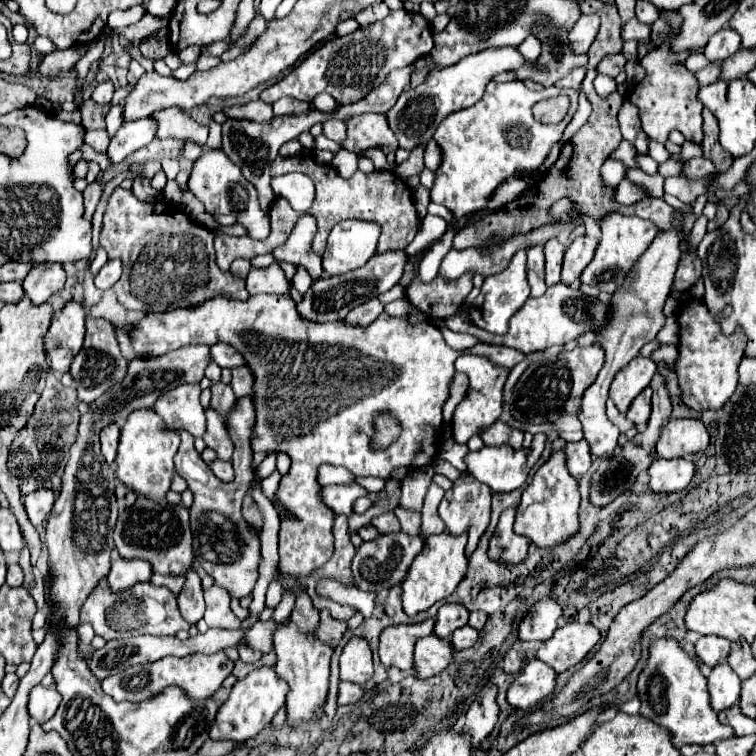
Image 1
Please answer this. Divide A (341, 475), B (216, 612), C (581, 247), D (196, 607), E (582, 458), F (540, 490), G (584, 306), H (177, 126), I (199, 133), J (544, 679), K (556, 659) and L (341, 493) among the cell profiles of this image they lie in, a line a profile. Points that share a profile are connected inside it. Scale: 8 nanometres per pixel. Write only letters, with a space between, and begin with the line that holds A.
A
B
C
D
E
F
G
H I
J
K
L

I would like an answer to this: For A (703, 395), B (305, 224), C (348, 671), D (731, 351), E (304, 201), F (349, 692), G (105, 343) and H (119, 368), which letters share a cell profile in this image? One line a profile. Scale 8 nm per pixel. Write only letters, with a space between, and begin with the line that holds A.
A D
B
C
E
F
G H

